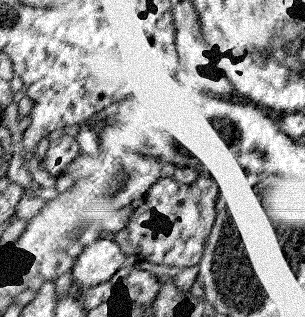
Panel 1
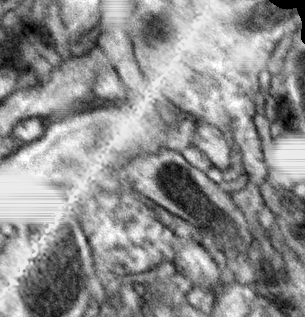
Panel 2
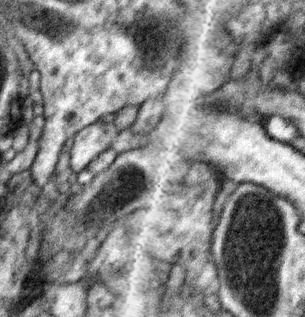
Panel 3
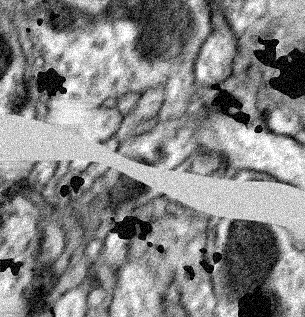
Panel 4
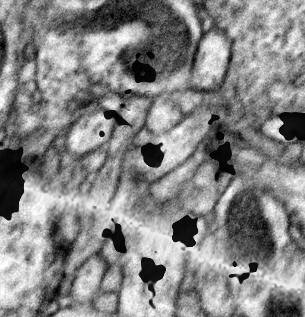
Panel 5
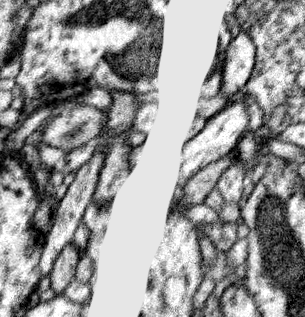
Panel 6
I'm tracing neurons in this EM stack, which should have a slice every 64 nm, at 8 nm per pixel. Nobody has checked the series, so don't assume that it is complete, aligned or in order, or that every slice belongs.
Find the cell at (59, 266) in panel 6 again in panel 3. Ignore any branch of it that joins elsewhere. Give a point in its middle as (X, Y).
(67, 304)

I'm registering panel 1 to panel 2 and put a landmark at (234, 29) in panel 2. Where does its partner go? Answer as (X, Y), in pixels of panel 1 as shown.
(46, 35)

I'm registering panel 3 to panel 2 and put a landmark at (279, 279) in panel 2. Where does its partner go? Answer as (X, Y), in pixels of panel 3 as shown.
(19, 280)

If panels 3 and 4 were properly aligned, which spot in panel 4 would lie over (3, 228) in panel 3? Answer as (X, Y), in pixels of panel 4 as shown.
(1, 237)

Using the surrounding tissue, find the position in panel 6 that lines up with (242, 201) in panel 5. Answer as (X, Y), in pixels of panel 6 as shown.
(267, 208)

